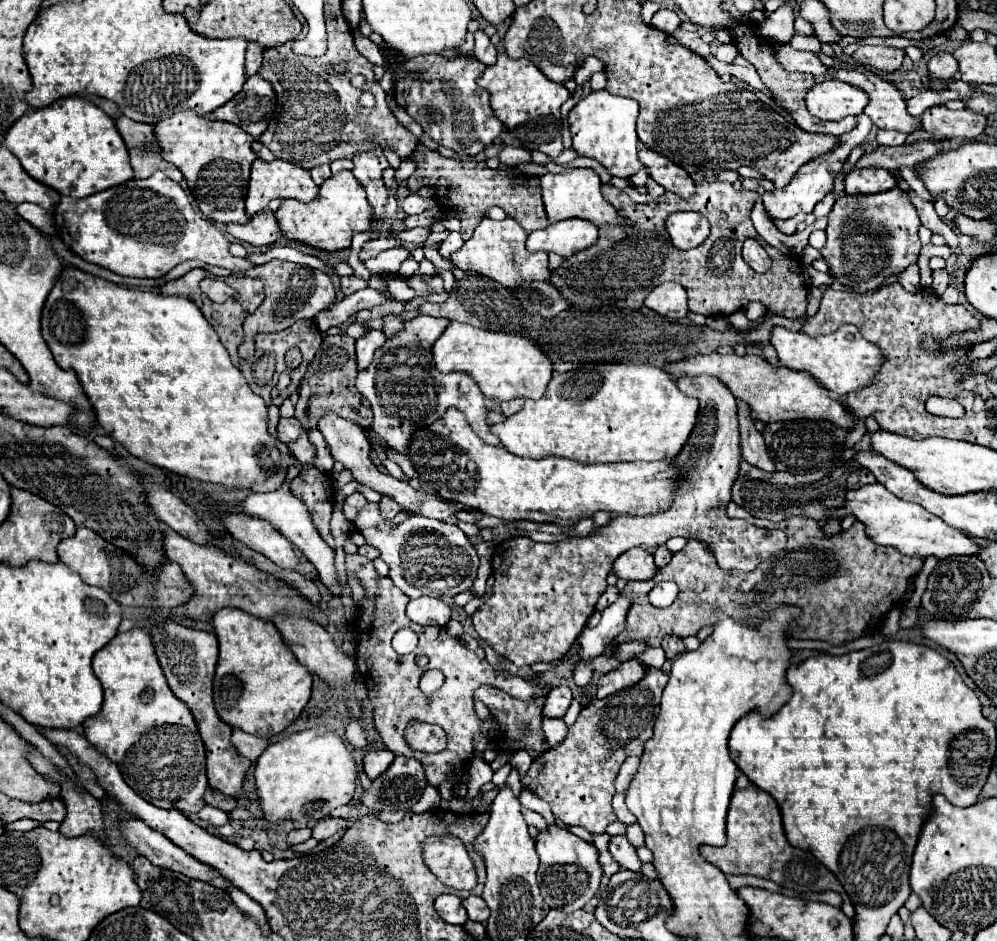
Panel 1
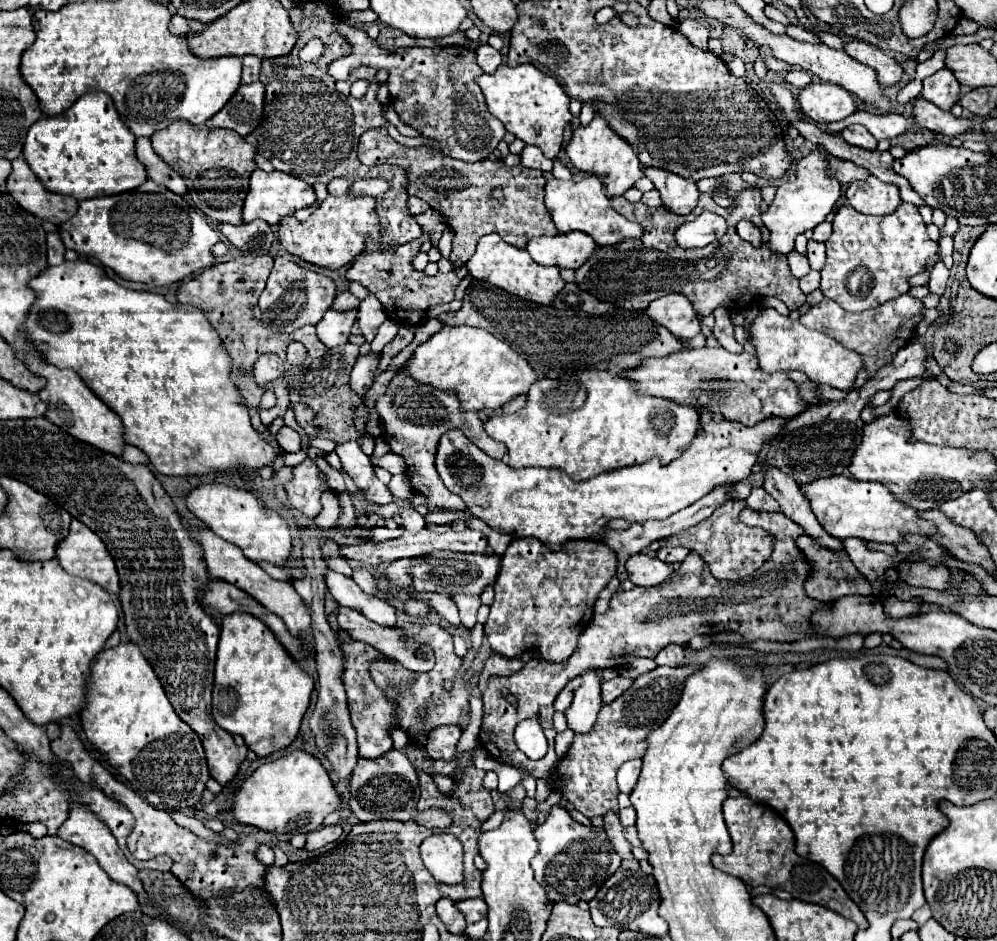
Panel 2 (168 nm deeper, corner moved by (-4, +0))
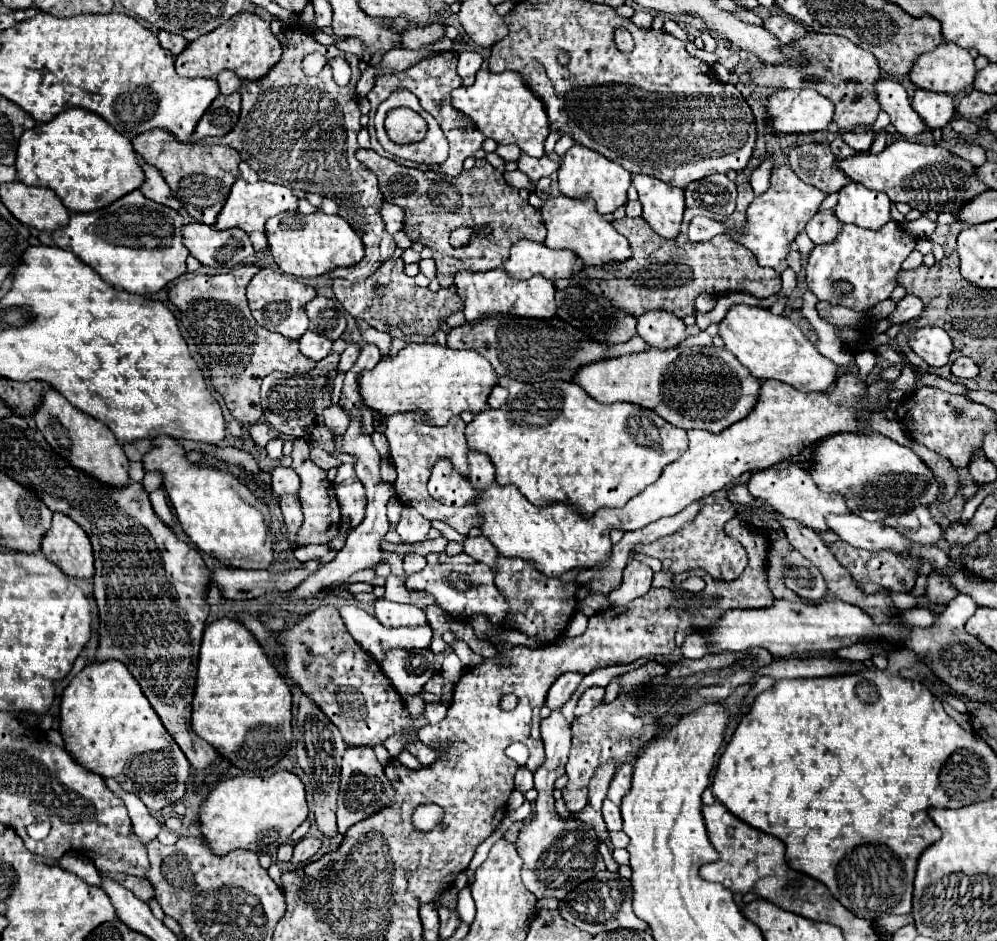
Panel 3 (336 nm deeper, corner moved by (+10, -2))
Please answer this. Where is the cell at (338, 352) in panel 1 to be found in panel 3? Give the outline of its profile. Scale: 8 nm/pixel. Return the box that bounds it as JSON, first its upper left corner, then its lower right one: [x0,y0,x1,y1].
[262,354,340,442]

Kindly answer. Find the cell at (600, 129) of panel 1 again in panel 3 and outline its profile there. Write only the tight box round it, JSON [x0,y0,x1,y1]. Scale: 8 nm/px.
[558,144,632,214]

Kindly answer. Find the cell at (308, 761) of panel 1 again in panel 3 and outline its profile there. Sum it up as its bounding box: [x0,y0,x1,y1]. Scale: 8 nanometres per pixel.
[198,772,308,856]

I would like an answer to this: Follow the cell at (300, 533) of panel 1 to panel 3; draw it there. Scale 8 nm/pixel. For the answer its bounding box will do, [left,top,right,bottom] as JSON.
[340,604,434,664]

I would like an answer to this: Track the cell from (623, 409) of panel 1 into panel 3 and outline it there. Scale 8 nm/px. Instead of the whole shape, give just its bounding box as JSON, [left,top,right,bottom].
[466,378,688,518]

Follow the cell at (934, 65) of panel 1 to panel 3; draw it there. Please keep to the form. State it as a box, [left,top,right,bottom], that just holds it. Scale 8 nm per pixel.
[912,90,956,130]

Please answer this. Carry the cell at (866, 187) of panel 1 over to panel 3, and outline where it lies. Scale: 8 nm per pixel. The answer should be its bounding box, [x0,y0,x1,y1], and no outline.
[834,182,890,230]

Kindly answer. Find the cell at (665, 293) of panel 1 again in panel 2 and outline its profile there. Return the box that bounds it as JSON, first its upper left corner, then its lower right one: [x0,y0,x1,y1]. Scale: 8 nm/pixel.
[646,294,700,338]

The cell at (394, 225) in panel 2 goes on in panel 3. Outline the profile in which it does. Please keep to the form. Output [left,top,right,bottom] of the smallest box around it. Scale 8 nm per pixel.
[200,28,396,282]

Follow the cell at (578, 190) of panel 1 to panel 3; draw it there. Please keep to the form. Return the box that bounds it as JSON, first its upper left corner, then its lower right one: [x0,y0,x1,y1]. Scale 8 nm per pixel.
[542,196,632,266]

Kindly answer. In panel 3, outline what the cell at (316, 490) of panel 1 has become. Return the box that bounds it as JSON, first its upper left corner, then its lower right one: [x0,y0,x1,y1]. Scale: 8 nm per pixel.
[272,468,300,494]

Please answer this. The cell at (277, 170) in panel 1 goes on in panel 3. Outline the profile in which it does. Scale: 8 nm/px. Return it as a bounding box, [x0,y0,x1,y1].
[214,178,298,260]

